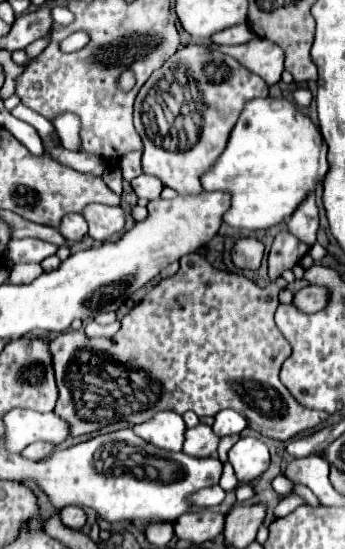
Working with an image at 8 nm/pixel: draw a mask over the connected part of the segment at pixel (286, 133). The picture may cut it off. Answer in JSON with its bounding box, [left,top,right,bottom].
[200,98,326,230]

